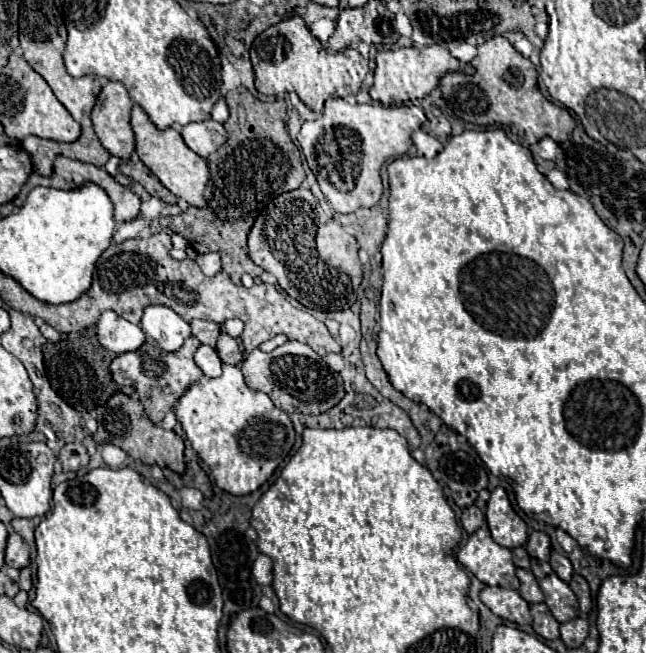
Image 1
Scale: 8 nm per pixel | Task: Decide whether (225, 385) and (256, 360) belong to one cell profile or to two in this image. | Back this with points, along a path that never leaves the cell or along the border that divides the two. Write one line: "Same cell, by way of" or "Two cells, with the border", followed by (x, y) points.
Two cells, with the border (239, 366), (248, 388), (268, 394), (272, 402), (289, 415)

